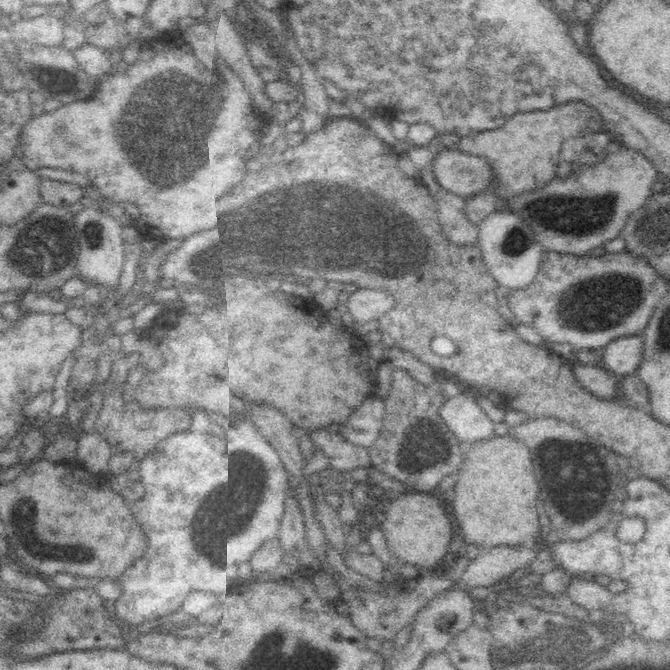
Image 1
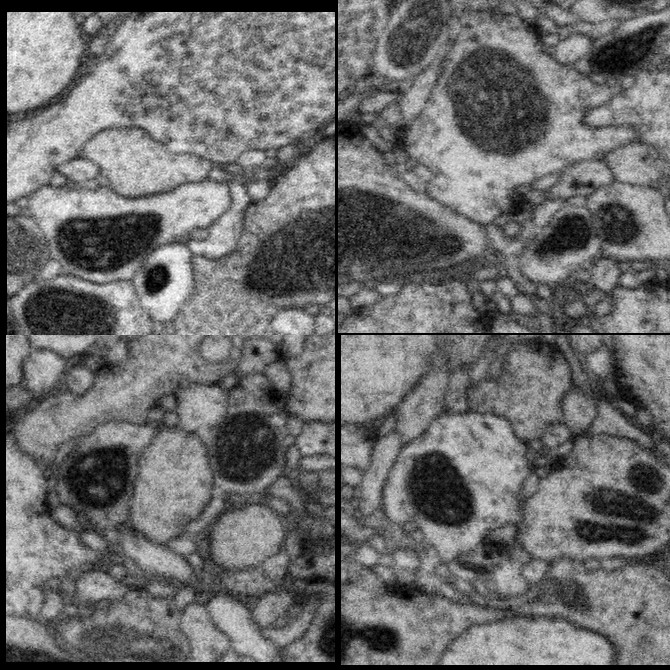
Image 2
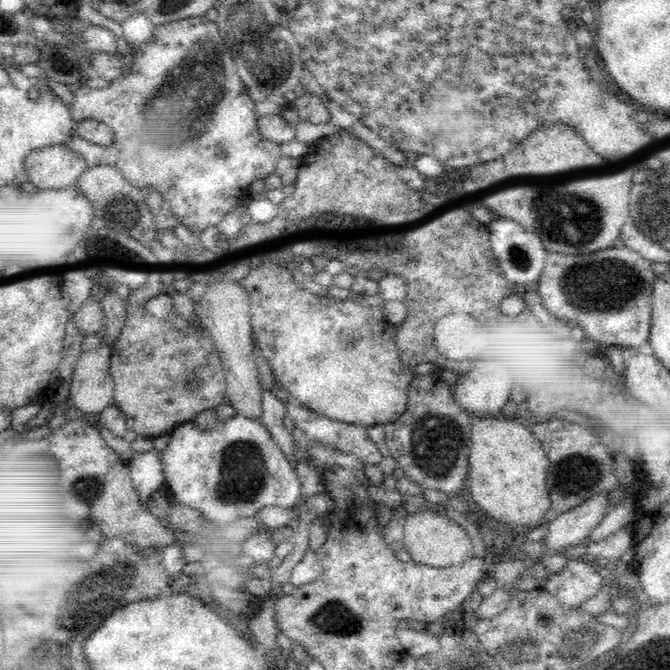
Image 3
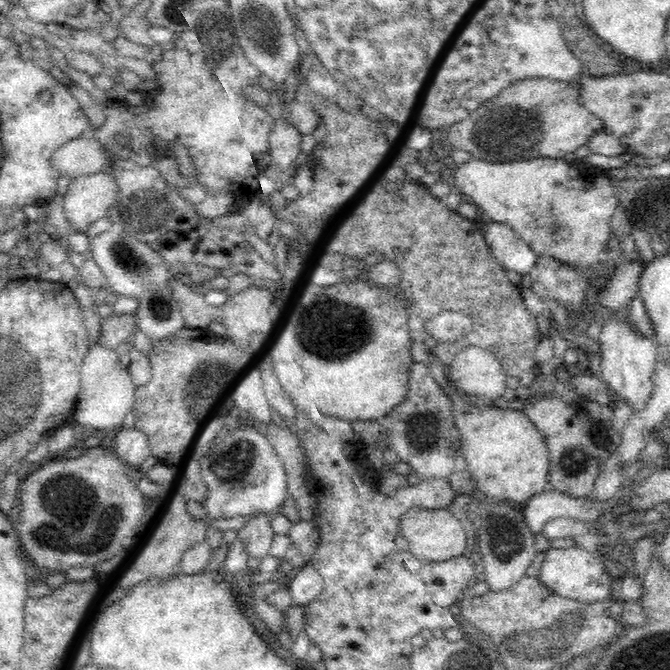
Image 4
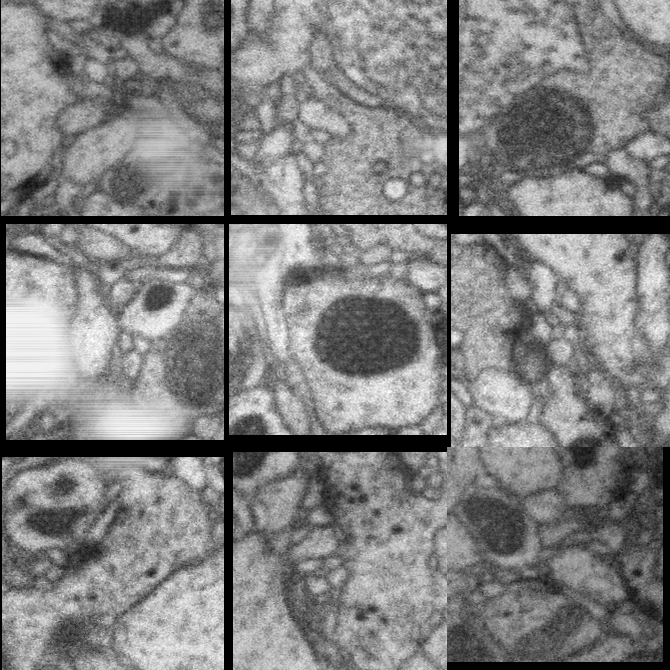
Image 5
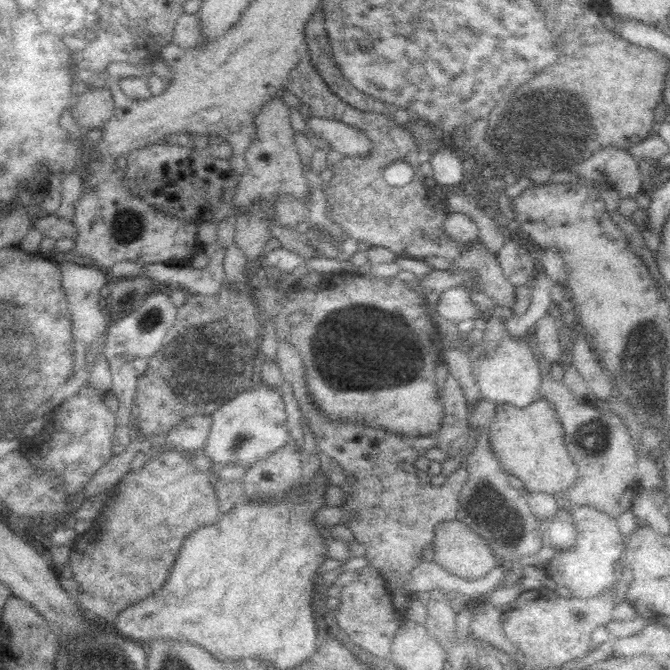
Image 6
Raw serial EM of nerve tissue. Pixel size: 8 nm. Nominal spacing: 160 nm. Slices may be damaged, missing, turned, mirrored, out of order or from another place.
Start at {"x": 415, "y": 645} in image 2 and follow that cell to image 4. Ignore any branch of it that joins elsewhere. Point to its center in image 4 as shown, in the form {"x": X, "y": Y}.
{"x": 366, "y": 622}

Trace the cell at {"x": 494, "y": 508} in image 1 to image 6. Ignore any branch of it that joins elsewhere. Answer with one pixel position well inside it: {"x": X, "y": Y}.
{"x": 529, "y": 442}

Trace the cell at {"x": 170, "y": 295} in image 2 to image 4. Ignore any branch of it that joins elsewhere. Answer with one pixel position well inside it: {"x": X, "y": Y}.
{"x": 511, "y": 254}

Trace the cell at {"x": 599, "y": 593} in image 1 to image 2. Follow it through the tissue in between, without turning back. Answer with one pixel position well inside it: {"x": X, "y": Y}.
{"x": 95, "y": 585}

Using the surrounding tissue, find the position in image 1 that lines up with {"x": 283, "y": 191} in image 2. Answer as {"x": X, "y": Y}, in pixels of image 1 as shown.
{"x": 393, "y": 165}

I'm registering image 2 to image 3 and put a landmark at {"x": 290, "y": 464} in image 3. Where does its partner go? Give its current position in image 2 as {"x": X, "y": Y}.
{"x": 384, "y": 467}

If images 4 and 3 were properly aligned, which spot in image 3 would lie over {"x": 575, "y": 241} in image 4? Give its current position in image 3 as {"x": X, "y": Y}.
{"x": 591, "y": 239}

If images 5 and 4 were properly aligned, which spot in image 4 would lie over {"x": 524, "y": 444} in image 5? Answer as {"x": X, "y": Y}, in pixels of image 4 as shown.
{"x": 507, "y": 419}

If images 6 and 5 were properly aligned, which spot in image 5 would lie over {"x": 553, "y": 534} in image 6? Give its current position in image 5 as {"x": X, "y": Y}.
{"x": 545, "y": 526}

